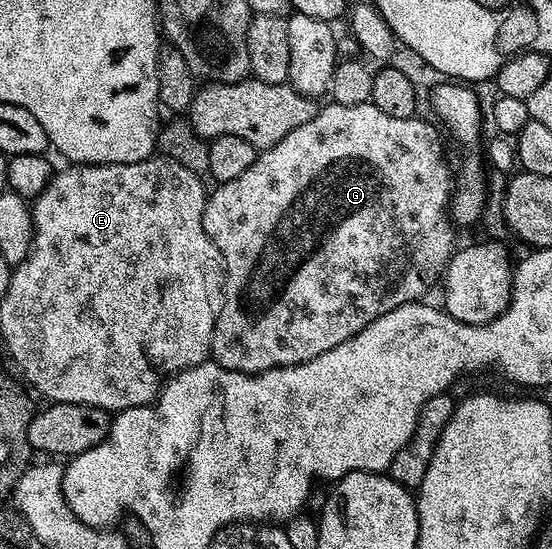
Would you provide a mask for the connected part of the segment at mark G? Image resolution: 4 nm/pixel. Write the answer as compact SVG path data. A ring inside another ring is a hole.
M329 101L326 104L311 117L311 121L307 121L307 125L291 129L283 141L260 152L255 165L251 165L247 173L235 177L235 181L216 184L208 192L203 209L203 229L225 262L225 289L221 293L221 308L215 321L211 352L212 362L221 367L244 375L259 375L273 367L293 367L296 363L311 361L319 357L319 353L335 349L335 345L347 341L347 337L355 337L355 333L371 325L375 317L391 313L391 309L399 305L424 300L433 278L436 275L438 278L444 272L453 257L455 227L451 222L451 196L455 175L449 172L449 163L445 160L445 151L441 148L441 139L436 129L422 117L390 117L388 113L375 109L375 105L370 102L363 105L339 105Z

